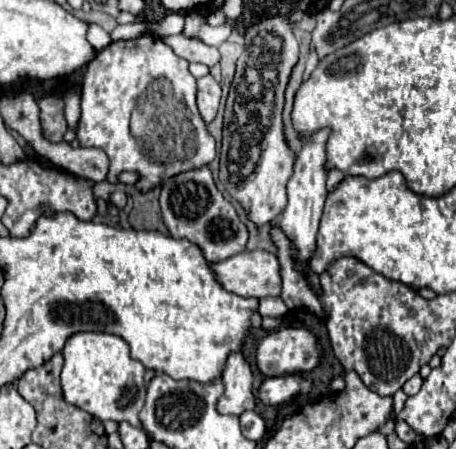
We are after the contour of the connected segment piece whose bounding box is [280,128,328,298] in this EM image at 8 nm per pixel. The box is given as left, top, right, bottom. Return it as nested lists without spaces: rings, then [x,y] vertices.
[[[322,128],[318,132],[312,134],[310,140],[306,140],[306,144],[302,146],[302,152],[298,154],[296,162],[294,162],[294,174],[288,182],[288,206],[280,216],[280,228],[282,232],[290,238],[290,244],[294,248],[294,266],[298,272],[304,274],[308,286],[314,290],[314,294],[320,298],[322,296],[322,286],[320,286],[320,276],[314,274],[314,270],[310,270],[310,260],[312,254],[316,250],[316,234],[318,234],[318,224],[322,218],[322,208],[324,208],[324,200],[326,200],[326,138],[328,138],[328,130]]]

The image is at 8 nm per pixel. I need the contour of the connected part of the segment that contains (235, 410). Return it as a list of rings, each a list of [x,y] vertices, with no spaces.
[[[240,350],[230,354],[222,372],[224,394],[218,400],[218,412],[240,416],[244,410],[254,410],[256,400],[252,394],[252,380],[252,370],[244,354]]]

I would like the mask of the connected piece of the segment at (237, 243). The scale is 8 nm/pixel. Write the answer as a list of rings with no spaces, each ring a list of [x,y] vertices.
[[[208,166],[176,174],[174,178],[168,178],[166,182],[162,182],[160,208],[162,208],[162,220],[170,236],[186,238],[194,242],[204,252],[208,262],[220,262],[220,260],[226,260],[228,256],[234,256],[246,250],[248,230],[238,220],[234,206],[228,200],[224,200],[222,192],[216,188]]]

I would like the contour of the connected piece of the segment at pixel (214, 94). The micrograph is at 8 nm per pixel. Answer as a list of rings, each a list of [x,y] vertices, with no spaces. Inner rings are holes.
[[[208,74],[204,78],[198,78],[198,110],[200,116],[206,124],[210,124],[218,112],[218,104],[220,104],[220,84]]]

